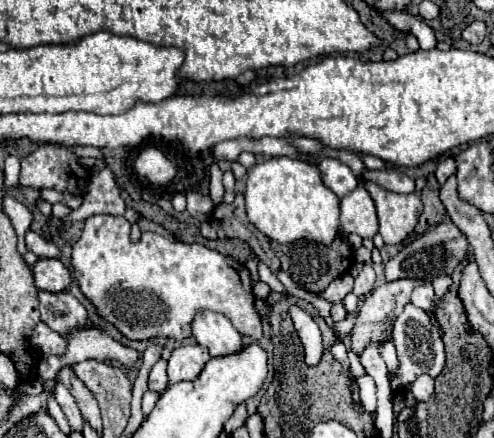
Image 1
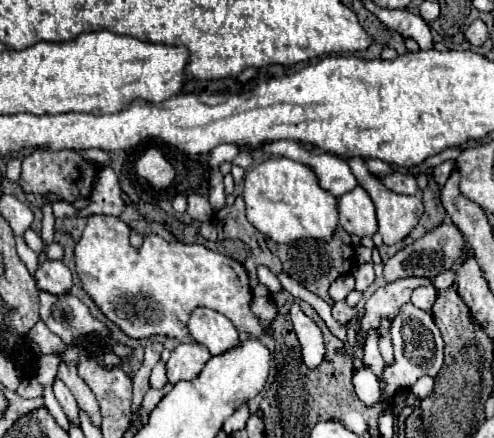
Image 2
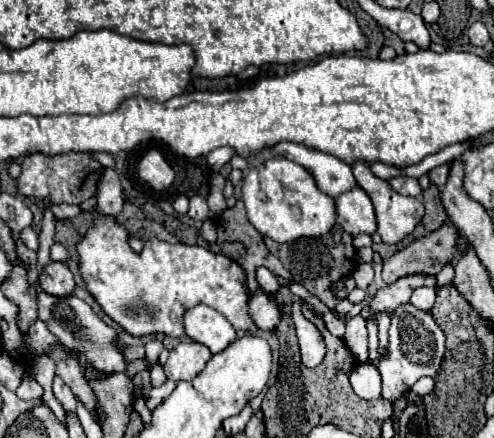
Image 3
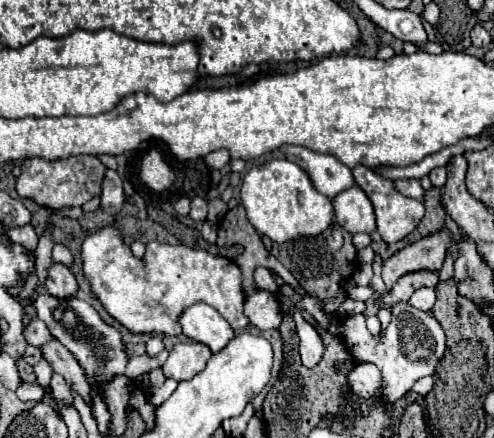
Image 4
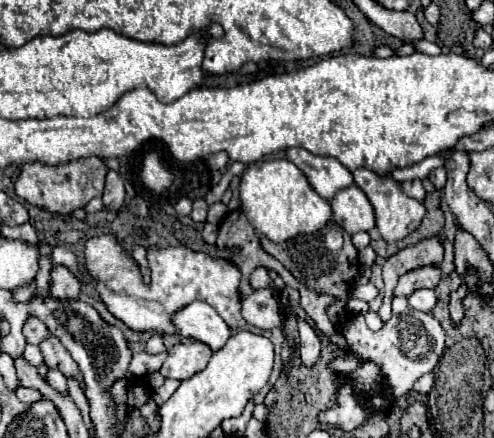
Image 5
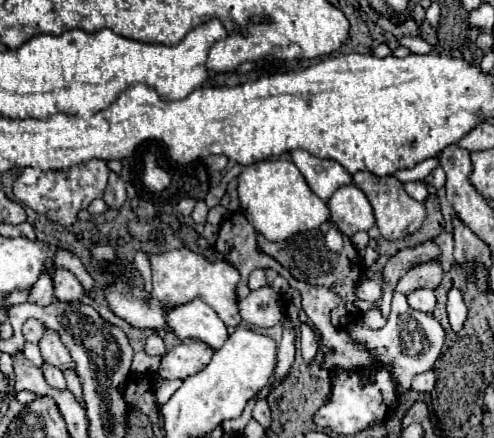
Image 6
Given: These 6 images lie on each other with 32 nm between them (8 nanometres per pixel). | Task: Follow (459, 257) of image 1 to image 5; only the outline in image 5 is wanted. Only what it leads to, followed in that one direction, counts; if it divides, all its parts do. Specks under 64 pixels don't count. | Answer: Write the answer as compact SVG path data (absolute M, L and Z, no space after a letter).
M432 236L426 240L420 240L414 246L406 246L394 256L390 256L382 268L382 278L384 278L384 302L378 310L380 320L386 324L390 320L390 296L392 290L398 282L398 278L410 270L422 268L422 266L440 266L444 256L444 246L440 236Z

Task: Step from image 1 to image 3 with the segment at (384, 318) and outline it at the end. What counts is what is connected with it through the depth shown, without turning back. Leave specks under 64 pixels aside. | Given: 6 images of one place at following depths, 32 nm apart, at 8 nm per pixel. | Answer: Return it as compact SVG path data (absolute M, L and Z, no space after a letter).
M404 276L396 280L394 284L376 290L376 294L368 302L368 308L372 312L370 318L376 320L380 312L392 314L398 306L410 302L412 292L420 286L436 286L436 278L434 276Z

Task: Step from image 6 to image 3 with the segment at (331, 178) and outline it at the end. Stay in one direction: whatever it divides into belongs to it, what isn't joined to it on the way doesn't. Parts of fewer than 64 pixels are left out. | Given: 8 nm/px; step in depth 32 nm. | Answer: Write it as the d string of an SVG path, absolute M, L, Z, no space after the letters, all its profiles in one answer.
M278 142L276 146L272 146L272 150L280 156L286 156L288 160L294 160L294 162L302 164L304 168L308 168L312 172L318 188L332 198L336 198L342 192L348 192L356 186L356 178L354 178L350 166L332 154L324 154L324 152L306 148L302 144L294 144L294 142Z

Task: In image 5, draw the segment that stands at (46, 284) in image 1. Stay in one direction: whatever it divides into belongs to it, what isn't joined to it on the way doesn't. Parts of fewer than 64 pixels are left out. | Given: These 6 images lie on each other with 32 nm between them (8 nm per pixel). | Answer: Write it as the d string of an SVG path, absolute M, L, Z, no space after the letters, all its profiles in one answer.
M54 266L50 272L50 294L58 300L72 300L80 294L78 278L66 266Z

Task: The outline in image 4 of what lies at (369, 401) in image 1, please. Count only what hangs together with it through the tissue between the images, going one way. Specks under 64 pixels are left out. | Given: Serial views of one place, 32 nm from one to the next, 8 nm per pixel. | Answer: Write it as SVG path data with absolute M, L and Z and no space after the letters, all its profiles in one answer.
M356 364L348 380L352 392L364 400L376 400L382 392L382 376L374 364Z

